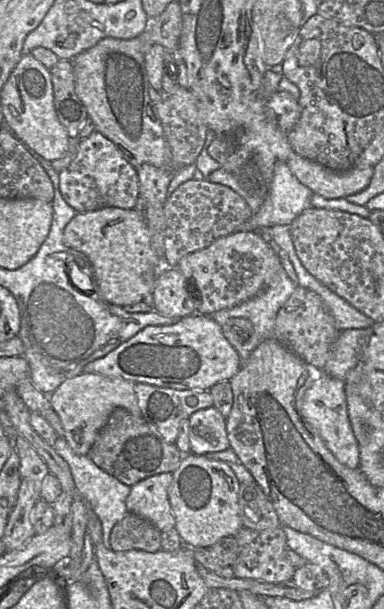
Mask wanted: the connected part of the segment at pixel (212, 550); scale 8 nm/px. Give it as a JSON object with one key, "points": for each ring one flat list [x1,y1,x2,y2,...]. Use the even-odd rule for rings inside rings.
{"points":[[234,536,223,537,215,544,193,550,194,558,200,568,219,575,224,567,232,567,240,554,240,548]]}

